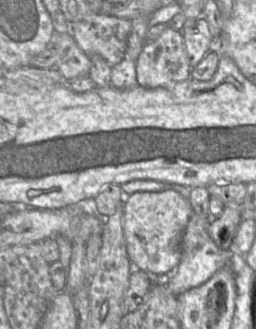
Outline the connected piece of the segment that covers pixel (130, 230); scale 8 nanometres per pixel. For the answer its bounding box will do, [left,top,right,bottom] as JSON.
[123,189,193,274]

